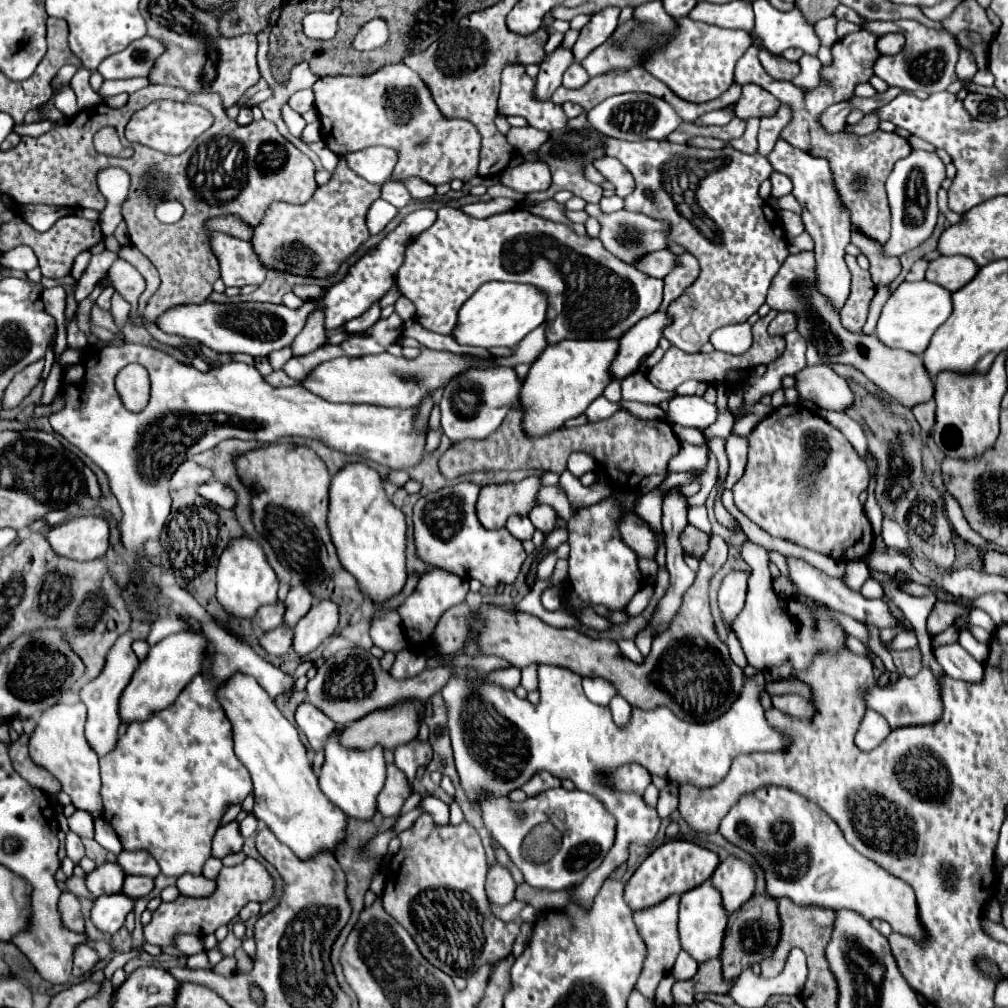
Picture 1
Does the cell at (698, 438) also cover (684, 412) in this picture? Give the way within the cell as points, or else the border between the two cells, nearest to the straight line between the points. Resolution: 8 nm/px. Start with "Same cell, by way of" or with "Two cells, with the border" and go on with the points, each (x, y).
Two cells, with the border (672, 425), (676, 424), (681, 425), (682, 427), (696, 428), (700, 431), (703, 431)

